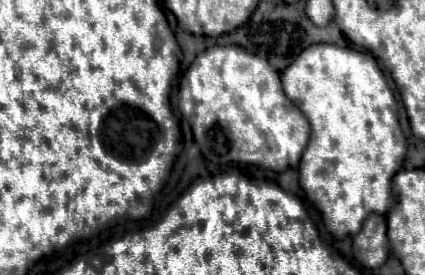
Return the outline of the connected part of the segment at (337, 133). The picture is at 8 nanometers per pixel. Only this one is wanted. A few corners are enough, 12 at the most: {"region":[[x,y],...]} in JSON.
{"region":[[309,45],[299,182],[345,239],[393,205],[407,143],[377,59]]}

